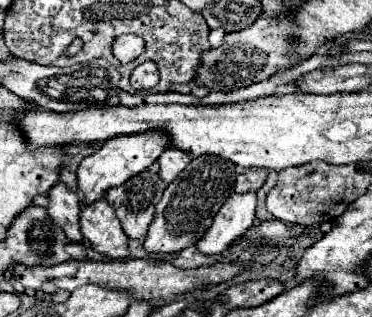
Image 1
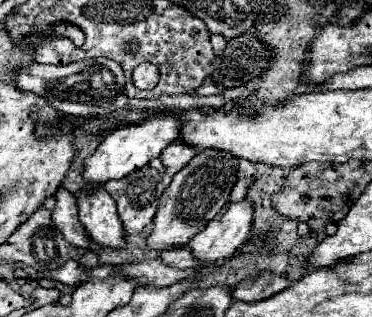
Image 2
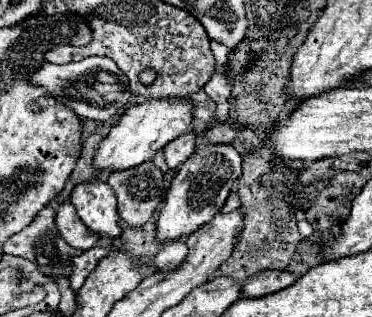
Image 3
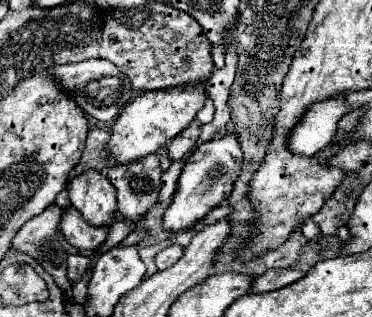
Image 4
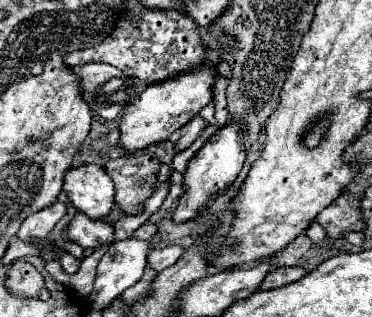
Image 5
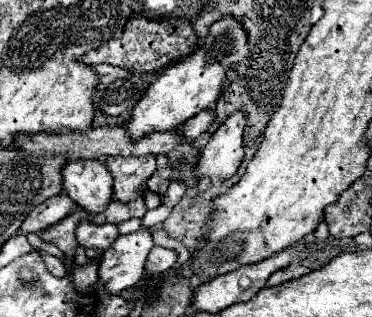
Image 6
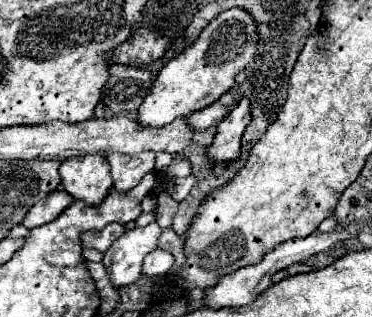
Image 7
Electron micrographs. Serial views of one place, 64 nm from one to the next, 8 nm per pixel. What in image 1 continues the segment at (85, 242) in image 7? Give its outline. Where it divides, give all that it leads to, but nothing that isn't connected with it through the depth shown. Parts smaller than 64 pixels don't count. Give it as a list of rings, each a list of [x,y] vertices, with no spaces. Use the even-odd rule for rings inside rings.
[[[62,182],[54,184],[48,192],[50,204],[48,204],[48,214],[50,218],[64,228],[64,232],[68,234],[68,238],[72,242],[82,242],[82,234],[80,234],[80,224],[78,224],[78,216],[80,216],[80,198],[68,190]]]

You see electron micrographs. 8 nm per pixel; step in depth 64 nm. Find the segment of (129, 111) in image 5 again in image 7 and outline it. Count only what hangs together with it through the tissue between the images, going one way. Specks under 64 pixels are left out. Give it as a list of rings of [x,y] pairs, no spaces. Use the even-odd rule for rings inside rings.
[[[232,8],[226,10],[222,14],[218,14],[200,34],[200,38],[186,48],[182,54],[176,54],[158,74],[158,78],[154,80],[148,96],[144,98],[144,102],[138,108],[138,118],[136,122],[140,126],[150,126],[150,128],[162,128],[170,122],[174,122],[176,118],[186,118],[196,110],[202,110],[210,104],[214,104],[224,92],[228,92],[234,86],[234,76],[244,70],[244,66],[248,62],[252,62],[256,56],[256,22],[252,16],[248,16],[244,10]]]

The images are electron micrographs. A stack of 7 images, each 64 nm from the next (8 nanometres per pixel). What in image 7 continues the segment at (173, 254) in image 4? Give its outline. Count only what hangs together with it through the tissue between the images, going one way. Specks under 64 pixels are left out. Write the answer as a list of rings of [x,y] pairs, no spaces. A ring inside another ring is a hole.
[[[156,248],[144,258],[142,272],[148,276],[160,276],[160,274],[166,274],[172,264],[174,264],[174,256],[162,248]]]

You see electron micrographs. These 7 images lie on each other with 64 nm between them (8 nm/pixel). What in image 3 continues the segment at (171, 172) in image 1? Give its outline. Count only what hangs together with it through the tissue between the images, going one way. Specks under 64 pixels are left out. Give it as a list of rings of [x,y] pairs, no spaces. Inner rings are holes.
[[[186,132],[184,136],[172,140],[170,144],[166,144],[164,148],[164,158],[166,158],[166,164],[170,170],[178,170],[194,152],[194,142],[196,142],[196,134],[192,132]]]

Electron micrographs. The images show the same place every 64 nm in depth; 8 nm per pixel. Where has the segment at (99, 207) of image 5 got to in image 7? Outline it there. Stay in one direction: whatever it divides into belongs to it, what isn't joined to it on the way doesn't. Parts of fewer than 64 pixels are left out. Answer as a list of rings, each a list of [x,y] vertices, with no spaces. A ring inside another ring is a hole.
[[[82,156],[64,160],[60,166],[62,188],[84,204],[98,206],[112,188],[110,166],[102,156]]]

